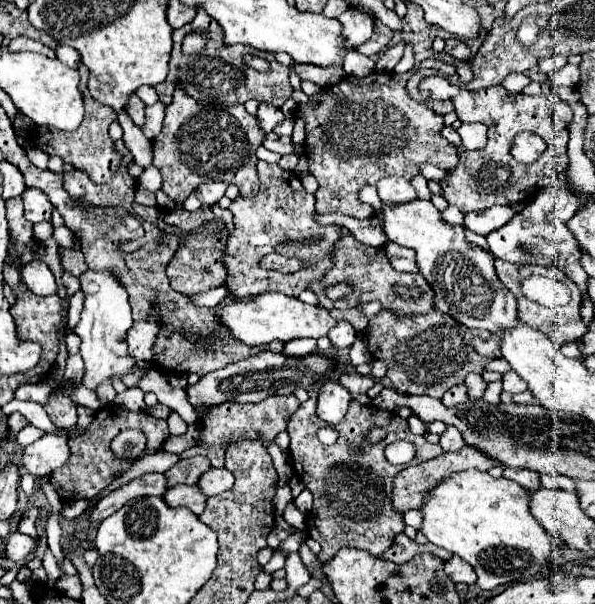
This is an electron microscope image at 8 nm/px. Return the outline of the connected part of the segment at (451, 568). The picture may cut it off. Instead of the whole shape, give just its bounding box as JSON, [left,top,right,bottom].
[445,556,477,584]

